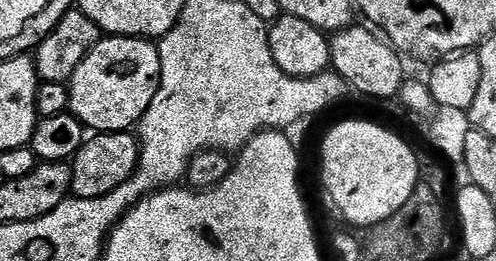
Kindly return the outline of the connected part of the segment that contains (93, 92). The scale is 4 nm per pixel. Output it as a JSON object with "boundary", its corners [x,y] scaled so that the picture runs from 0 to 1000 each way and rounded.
{"boundary":[[[212,138],[165,226],[165,257],[149,272],[143,310],[137,314],[137,410],[147,448],[155,448],[169,479],[171,498],[194,510],[246,510],[280,483],[286,441],[310,395],[310,364],[319,364],[323,330],[321,184],[304,153],[288,142],[230,142]]]}

